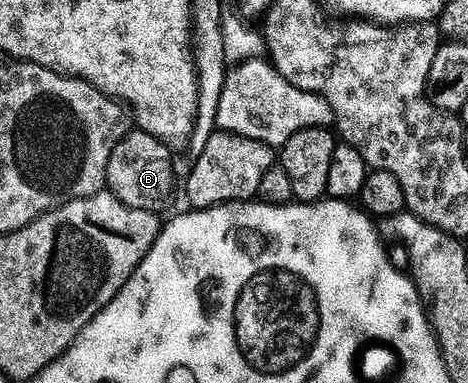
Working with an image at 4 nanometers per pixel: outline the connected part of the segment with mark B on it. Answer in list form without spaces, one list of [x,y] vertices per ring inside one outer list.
[[[133,133],[113,147],[111,158],[107,162],[106,186],[109,193],[120,199],[129,210],[146,210],[149,214],[158,214],[169,204],[170,197],[174,194],[171,147],[158,138],[153,138],[151,134]]]

